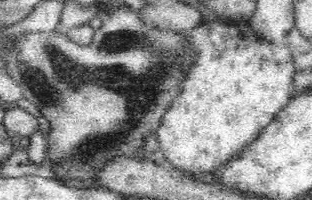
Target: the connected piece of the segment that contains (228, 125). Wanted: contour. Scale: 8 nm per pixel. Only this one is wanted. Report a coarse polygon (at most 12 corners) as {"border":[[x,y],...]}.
{"border":[[188,31],[195,65],[156,138],[209,180],[289,103],[288,47]]}

